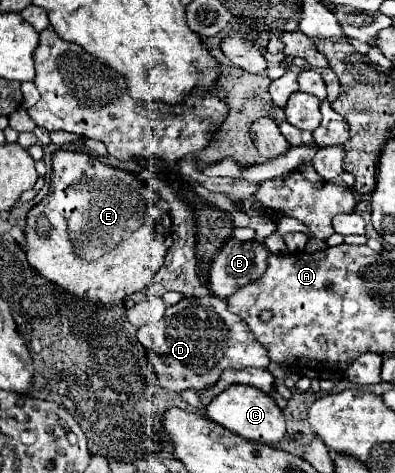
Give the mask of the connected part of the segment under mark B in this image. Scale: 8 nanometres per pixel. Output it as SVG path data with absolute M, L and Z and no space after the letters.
M231 238L223 250L219 252L219 258L215 258L215 262L211 264L211 276L209 276L209 284L215 296L219 298L229 298L231 294L235 294L241 286L247 286L251 282L257 282L263 272L267 270L267 256L269 250L265 248L265 244L257 242L257 240L247 240L241 242L237 238Z

